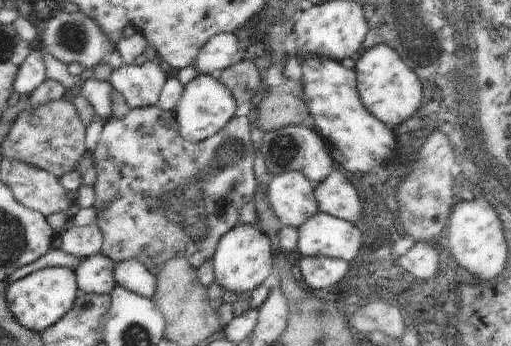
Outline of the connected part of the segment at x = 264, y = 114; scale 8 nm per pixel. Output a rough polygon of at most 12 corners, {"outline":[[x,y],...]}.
{"outline":[[285,79],[261,101],[263,132],[309,117],[301,80]]}

